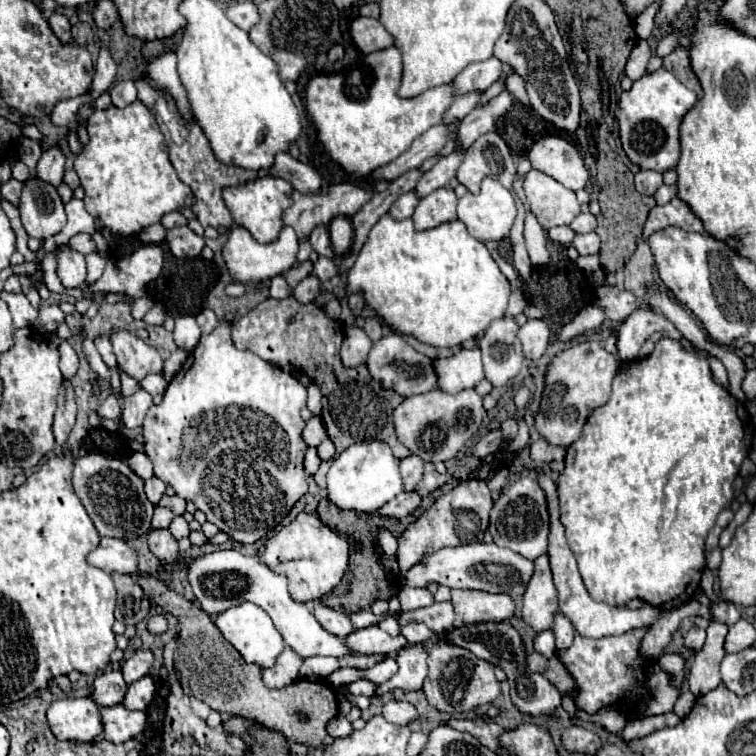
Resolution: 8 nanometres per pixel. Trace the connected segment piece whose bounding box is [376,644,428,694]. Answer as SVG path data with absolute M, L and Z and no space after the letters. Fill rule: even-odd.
M406 644L398 650L396 662L398 662L398 672L384 684L376 686L376 694L384 694L386 690L402 688L402 690L420 690L424 684L424 678L428 674L426 666L426 648L420 644Z

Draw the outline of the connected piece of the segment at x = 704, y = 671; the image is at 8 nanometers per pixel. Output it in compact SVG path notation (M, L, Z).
M710 622L708 630L706 630L706 642L702 646L702 650L696 654L696 660L690 668L690 676L688 676L688 684L690 684L690 692L694 696L702 696L714 688L718 688L722 684L720 678L720 662L726 656L724 652L724 638L726 638L728 626L720 624L720 622Z

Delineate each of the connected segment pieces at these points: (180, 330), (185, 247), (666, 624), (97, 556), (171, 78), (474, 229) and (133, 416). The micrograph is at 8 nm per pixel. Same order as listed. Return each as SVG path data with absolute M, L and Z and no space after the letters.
M178 316L176 318L176 328L174 328L174 342L178 346L178 350L184 352L192 352L196 348L196 344L200 342L200 326L196 324L196 320L192 316Z
M188 226L168 230L166 242L168 242L172 254L178 258L196 258L204 248L204 238L194 234Z
M690 600L674 610L666 610L666 612L660 612L658 620L654 622L654 626L650 626L648 634L644 636L642 644L640 644L640 652L644 658L658 658L662 654L662 650L670 644L672 640L672 634L678 630L680 622L686 618L686 616L704 616L704 618L710 618L708 614L708 608L702 606L700 602L696 600Z
M102 538L98 548L88 554L88 562L108 574L112 572L136 574L138 572L136 550L118 538Z
M166 52L158 58L154 58L152 62L148 62L148 74L150 74L150 78L148 78L150 84L168 90L174 96L180 114L186 120L192 118L192 110L190 110L190 104L186 98L186 90L184 90L180 78L178 78L178 72L176 72L176 54Z
M486 178L480 186L478 194L468 192L464 198L460 198L458 202L458 218L466 224L466 230L472 238L480 240L480 242L488 242L488 240L502 240L508 236L514 218L516 218L516 202L510 190L506 190L498 180L494 178Z
M138 390L132 396L126 396L126 412L122 416L122 424L126 428L142 426L146 410L152 406L152 396L146 390Z

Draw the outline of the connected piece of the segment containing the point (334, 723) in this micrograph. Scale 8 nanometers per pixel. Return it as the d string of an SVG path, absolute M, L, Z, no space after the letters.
M338 714L336 718L332 718L332 720L330 720L328 734L330 734L330 736L334 736L334 738L344 738L344 736L350 736L350 734L352 734L352 724L346 720L346 716Z

